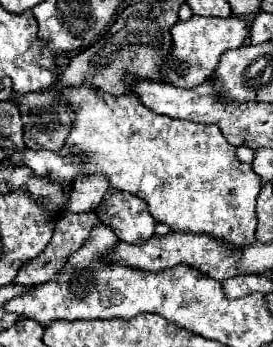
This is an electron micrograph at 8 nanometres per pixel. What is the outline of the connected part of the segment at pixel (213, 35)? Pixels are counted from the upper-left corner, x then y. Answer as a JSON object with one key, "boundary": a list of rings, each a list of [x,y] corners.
{"boundary":[[[191,16],[187,22],[177,22],[171,28],[173,36],[173,58],[177,58],[177,66],[169,66],[169,70],[163,70],[163,80],[179,86],[179,88],[193,88],[201,82],[205,82],[219,64],[219,58],[225,50],[243,46],[247,38],[247,20],[243,16],[229,16],[229,18],[201,18]]]}

